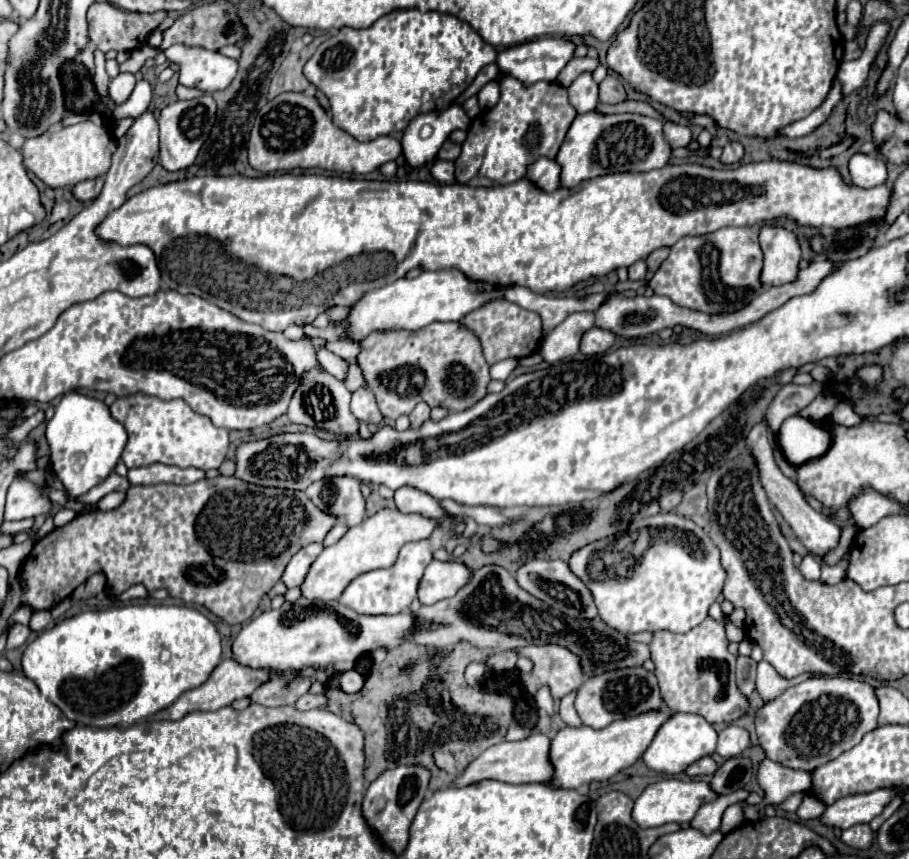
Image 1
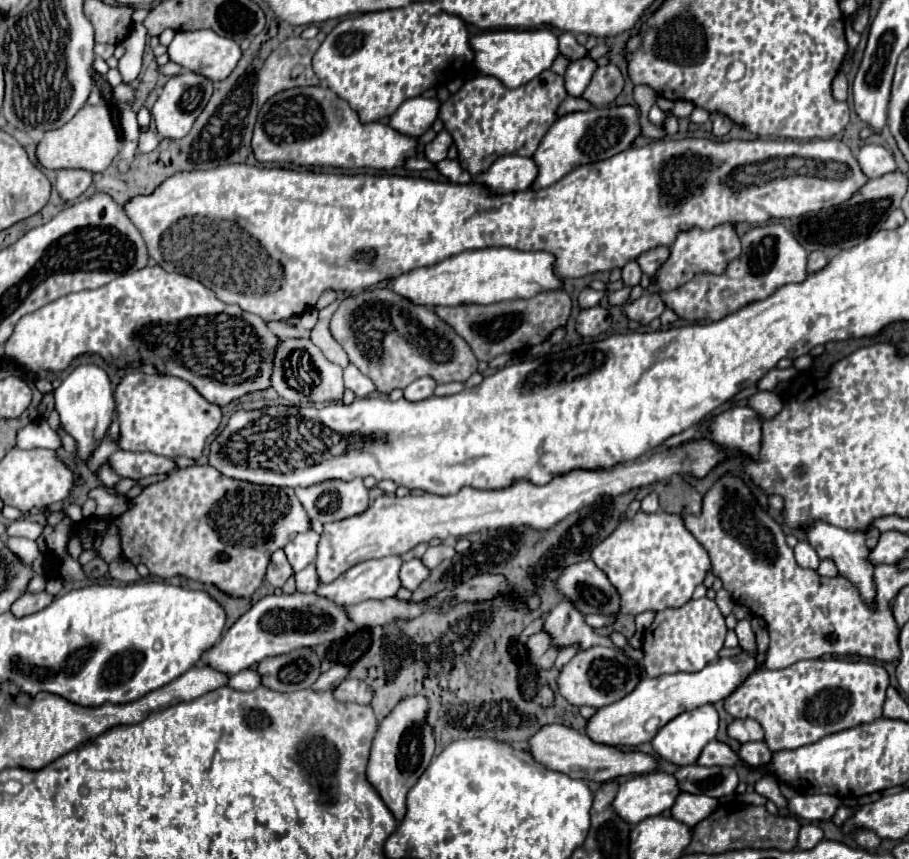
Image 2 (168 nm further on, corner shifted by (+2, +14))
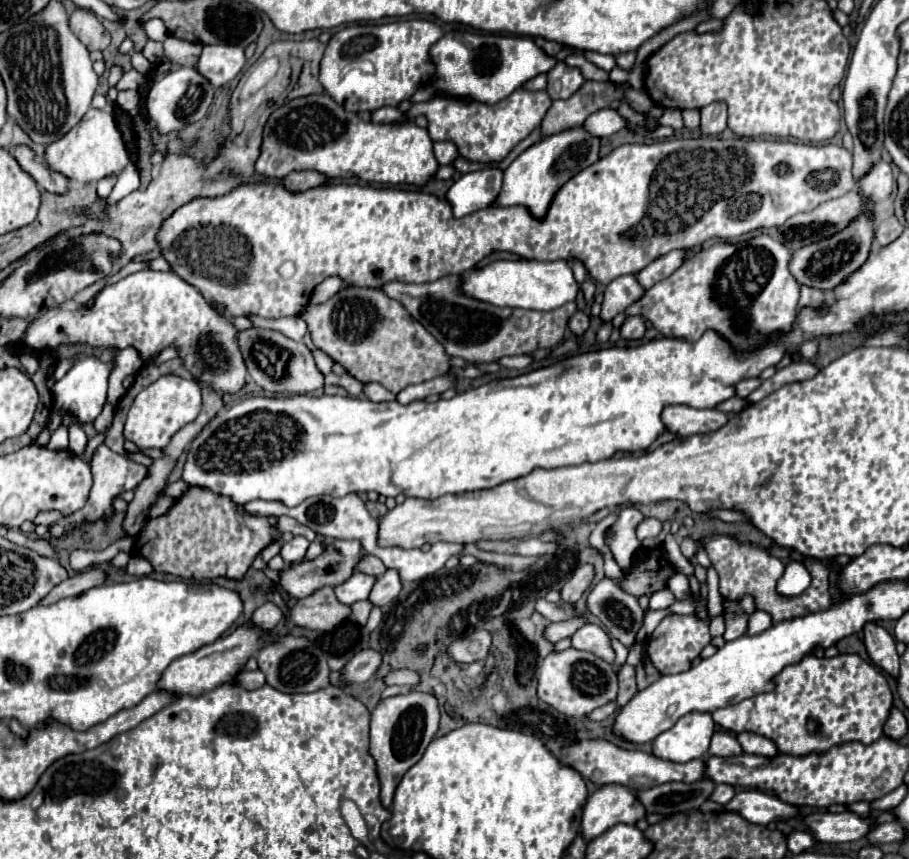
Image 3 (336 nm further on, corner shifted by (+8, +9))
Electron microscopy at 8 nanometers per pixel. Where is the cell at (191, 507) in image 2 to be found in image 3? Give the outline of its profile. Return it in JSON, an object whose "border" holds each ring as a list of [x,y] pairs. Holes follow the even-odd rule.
{"border":[[[190,487],[166,515],[144,523],[130,555],[146,557],[154,571],[180,575],[182,579],[242,579],[254,557],[274,539],[280,539],[274,517],[248,515],[228,497]]]}

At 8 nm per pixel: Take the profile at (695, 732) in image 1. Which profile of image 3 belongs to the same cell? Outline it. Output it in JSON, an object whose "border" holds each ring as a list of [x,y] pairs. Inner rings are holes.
{"border":[[[688,713],[680,717],[672,729],[654,739],[652,753],[676,763],[702,759],[708,753],[714,727],[710,713]]]}

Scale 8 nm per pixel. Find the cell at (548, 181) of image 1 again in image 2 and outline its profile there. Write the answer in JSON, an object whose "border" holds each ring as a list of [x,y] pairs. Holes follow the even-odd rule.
{"border":[[[502,156],[498,158],[486,174],[478,176],[480,184],[486,184],[490,192],[516,192],[526,190],[538,176],[538,166],[534,158],[526,156]]]}

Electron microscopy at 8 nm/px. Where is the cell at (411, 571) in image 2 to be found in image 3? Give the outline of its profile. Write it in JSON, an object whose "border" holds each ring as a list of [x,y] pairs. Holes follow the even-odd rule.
{"border":[[[388,569],[384,575],[380,575],[376,579],[376,585],[372,587],[372,593],[370,593],[368,601],[376,607],[382,607],[388,601],[392,601],[394,597],[398,597],[400,589],[402,589],[402,583],[400,583],[398,573],[394,569]]]}

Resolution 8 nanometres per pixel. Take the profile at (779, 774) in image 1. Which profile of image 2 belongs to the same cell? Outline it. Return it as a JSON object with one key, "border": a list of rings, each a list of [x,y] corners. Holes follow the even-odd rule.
{"border":[[[746,742],[746,744],[742,744],[740,756],[750,768],[756,768],[756,770],[764,770],[772,760],[772,752],[768,750],[768,746],[764,742]]]}

